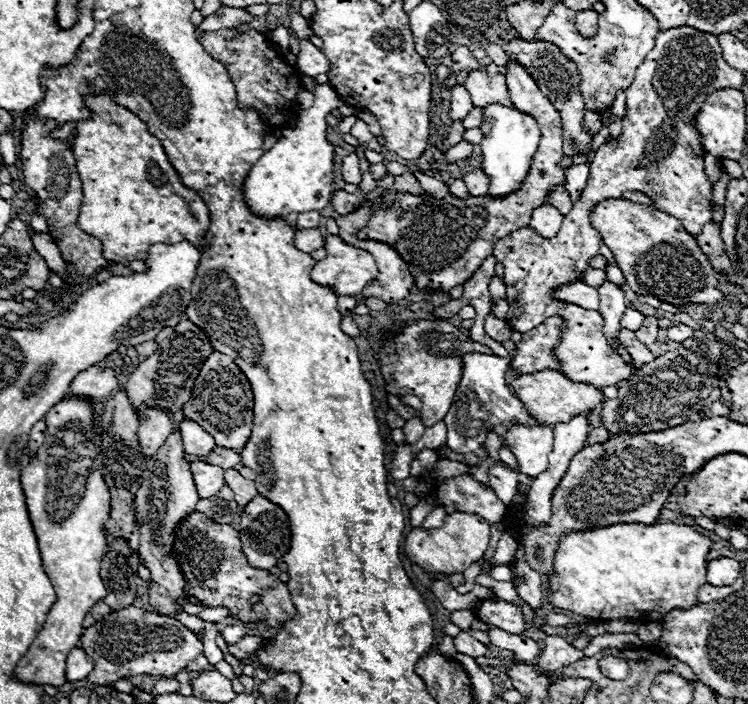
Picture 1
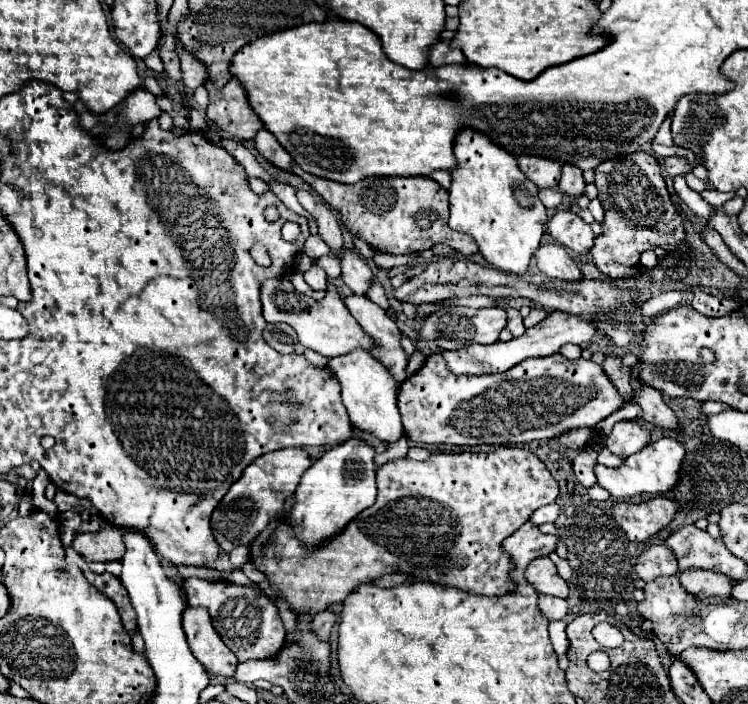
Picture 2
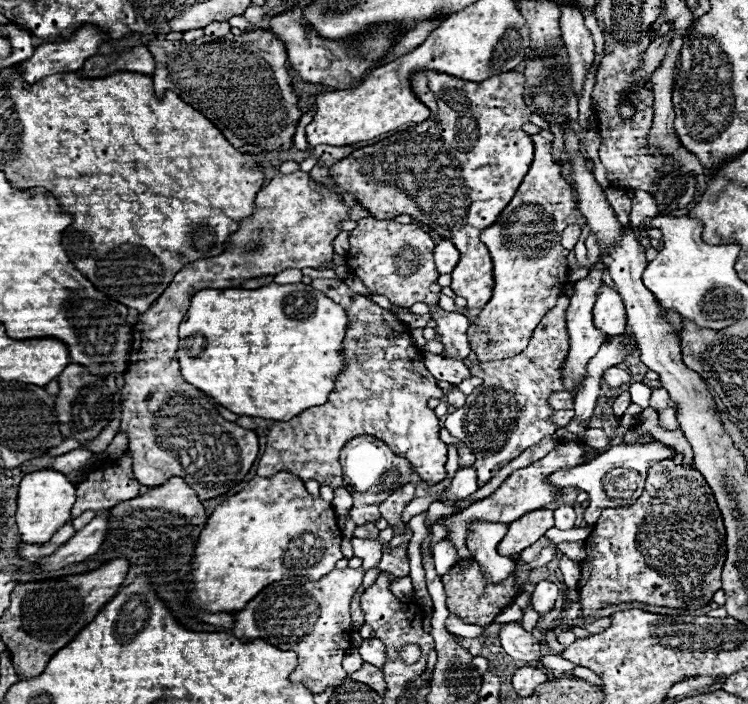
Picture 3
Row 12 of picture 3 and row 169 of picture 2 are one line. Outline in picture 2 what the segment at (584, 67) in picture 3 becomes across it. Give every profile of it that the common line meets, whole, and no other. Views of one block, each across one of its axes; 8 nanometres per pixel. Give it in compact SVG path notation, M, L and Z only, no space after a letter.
M564 164L562 166L562 178L560 178L560 190L568 196L578 198L580 194L584 194L584 178L582 178L582 170L574 164Z

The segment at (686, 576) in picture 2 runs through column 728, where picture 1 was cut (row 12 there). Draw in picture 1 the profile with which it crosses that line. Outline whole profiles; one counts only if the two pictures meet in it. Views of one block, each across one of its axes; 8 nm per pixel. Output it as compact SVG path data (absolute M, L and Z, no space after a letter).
M582 10L576 14L576 20L574 20L574 28L582 34L582 36L588 36L592 38L598 30L598 12L590 12L590 10Z

